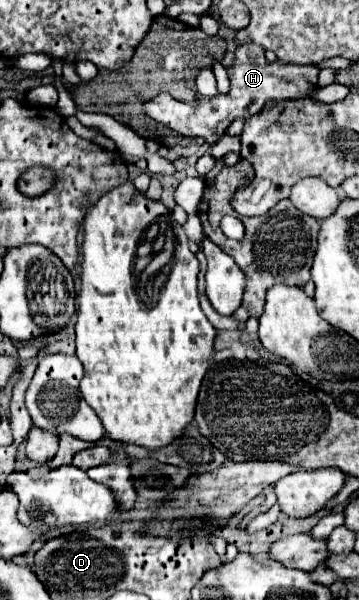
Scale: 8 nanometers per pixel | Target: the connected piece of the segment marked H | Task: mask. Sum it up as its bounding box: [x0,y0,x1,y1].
[145,43,319,145]

